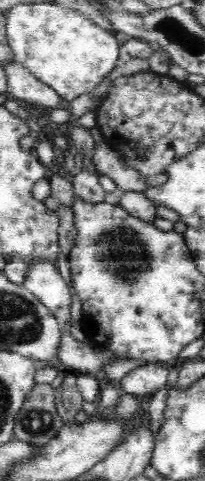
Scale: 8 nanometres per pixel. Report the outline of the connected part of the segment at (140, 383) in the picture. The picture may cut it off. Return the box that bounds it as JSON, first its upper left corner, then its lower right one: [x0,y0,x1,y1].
[118,362,171,402]

